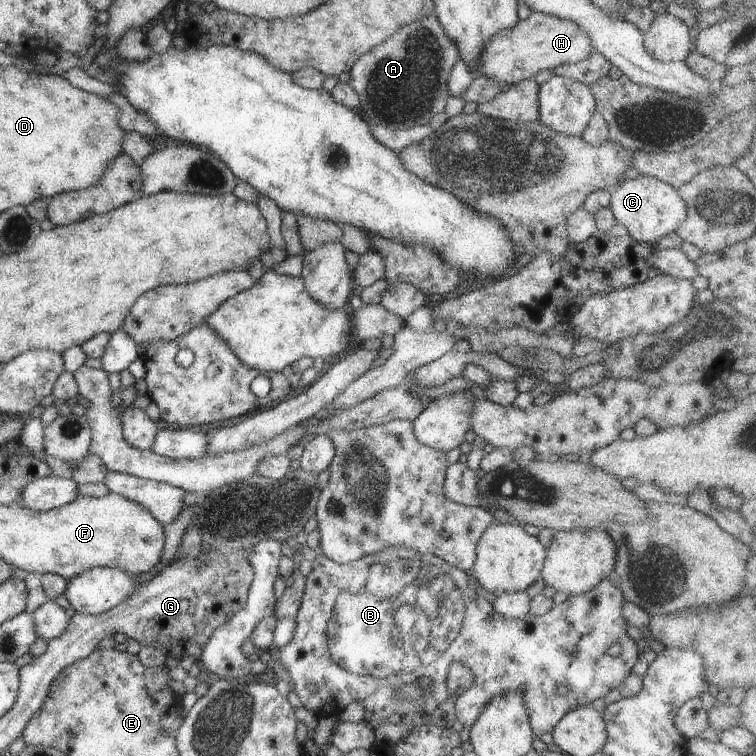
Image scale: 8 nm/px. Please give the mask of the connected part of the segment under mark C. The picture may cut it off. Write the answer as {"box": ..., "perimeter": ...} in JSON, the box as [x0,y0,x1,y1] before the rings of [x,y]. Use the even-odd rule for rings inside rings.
{"box":[609,175,687,243],"perimeter":[[[640,175],[636,179],[626,179],[610,190],[612,200],[609,209],[636,242],[655,243],[674,232],[687,216],[687,204],[673,186],[657,178]]]}

